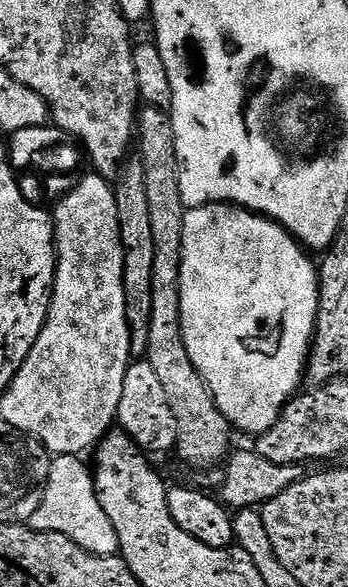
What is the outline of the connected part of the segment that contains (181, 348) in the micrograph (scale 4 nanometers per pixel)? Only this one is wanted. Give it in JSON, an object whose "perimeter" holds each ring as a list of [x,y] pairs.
{"perimeter":[[[145,105],[144,108],[140,110],[137,114],[137,124],[135,126],[135,137],[136,140],[139,142],[139,149],[141,145],[141,153],[139,153],[139,160],[143,163],[143,177],[147,179],[147,203],[151,206],[151,236],[155,239],[155,275],[151,279],[151,331],[149,332],[149,338],[147,339],[147,360],[151,368],[155,370],[155,376],[159,378],[159,383],[163,387],[163,392],[167,394],[167,403],[171,403],[171,411],[175,411],[175,427],[179,427],[179,435],[177,436],[177,448],[175,450],[176,456],[179,455],[182,457],[183,460],[186,461],[187,464],[190,465],[193,469],[213,469],[222,464],[228,458],[231,452],[231,446],[229,444],[233,441],[233,436],[235,436],[235,430],[232,425],[230,425],[228,419],[223,415],[223,411],[219,411],[219,407],[215,403],[215,399],[213,398],[213,393],[210,391],[207,386],[205,386],[205,380],[199,375],[199,371],[195,371],[195,363],[191,363],[191,355],[187,351],[187,343],[183,343],[183,331],[181,330],[181,248],[183,247],[183,223],[185,222],[185,215],[187,212],[187,207],[183,203],[183,195],[179,191],[179,159],[177,158],[177,152],[175,151],[175,127],[173,126],[173,119],[172,116],[166,110],[160,109],[159,107],[155,107],[154,105]]]}

